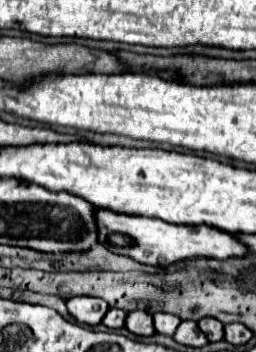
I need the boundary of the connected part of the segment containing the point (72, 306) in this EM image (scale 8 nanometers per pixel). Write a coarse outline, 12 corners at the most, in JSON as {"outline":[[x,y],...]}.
{"outline":[[91,296],[67,298],[69,314],[95,326],[109,304]]}

